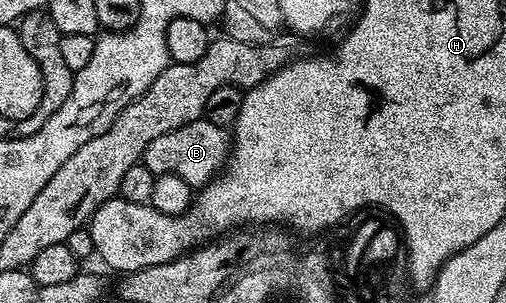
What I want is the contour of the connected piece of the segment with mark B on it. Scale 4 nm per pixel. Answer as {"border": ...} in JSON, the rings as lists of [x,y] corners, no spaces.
{"border":[[[201,117],[187,126],[173,128],[173,132],[165,132],[165,136],[157,136],[149,148],[145,148],[141,165],[149,168],[155,175],[172,174],[181,176],[192,188],[202,188],[212,182],[216,174],[222,171],[229,157],[229,134],[226,129]]]}

